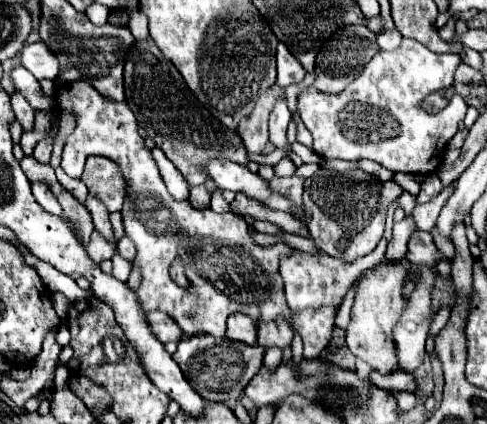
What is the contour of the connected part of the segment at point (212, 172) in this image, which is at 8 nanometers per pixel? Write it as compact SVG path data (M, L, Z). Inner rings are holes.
M210 159L206 169L208 169L210 179L214 179L214 183L220 189L242 191L248 197L258 199L262 205L268 205L268 207L280 209L280 211L290 211L288 199L274 195L268 189L268 181L264 181L260 175L252 173L248 167L242 167L234 161L228 161L228 159Z

